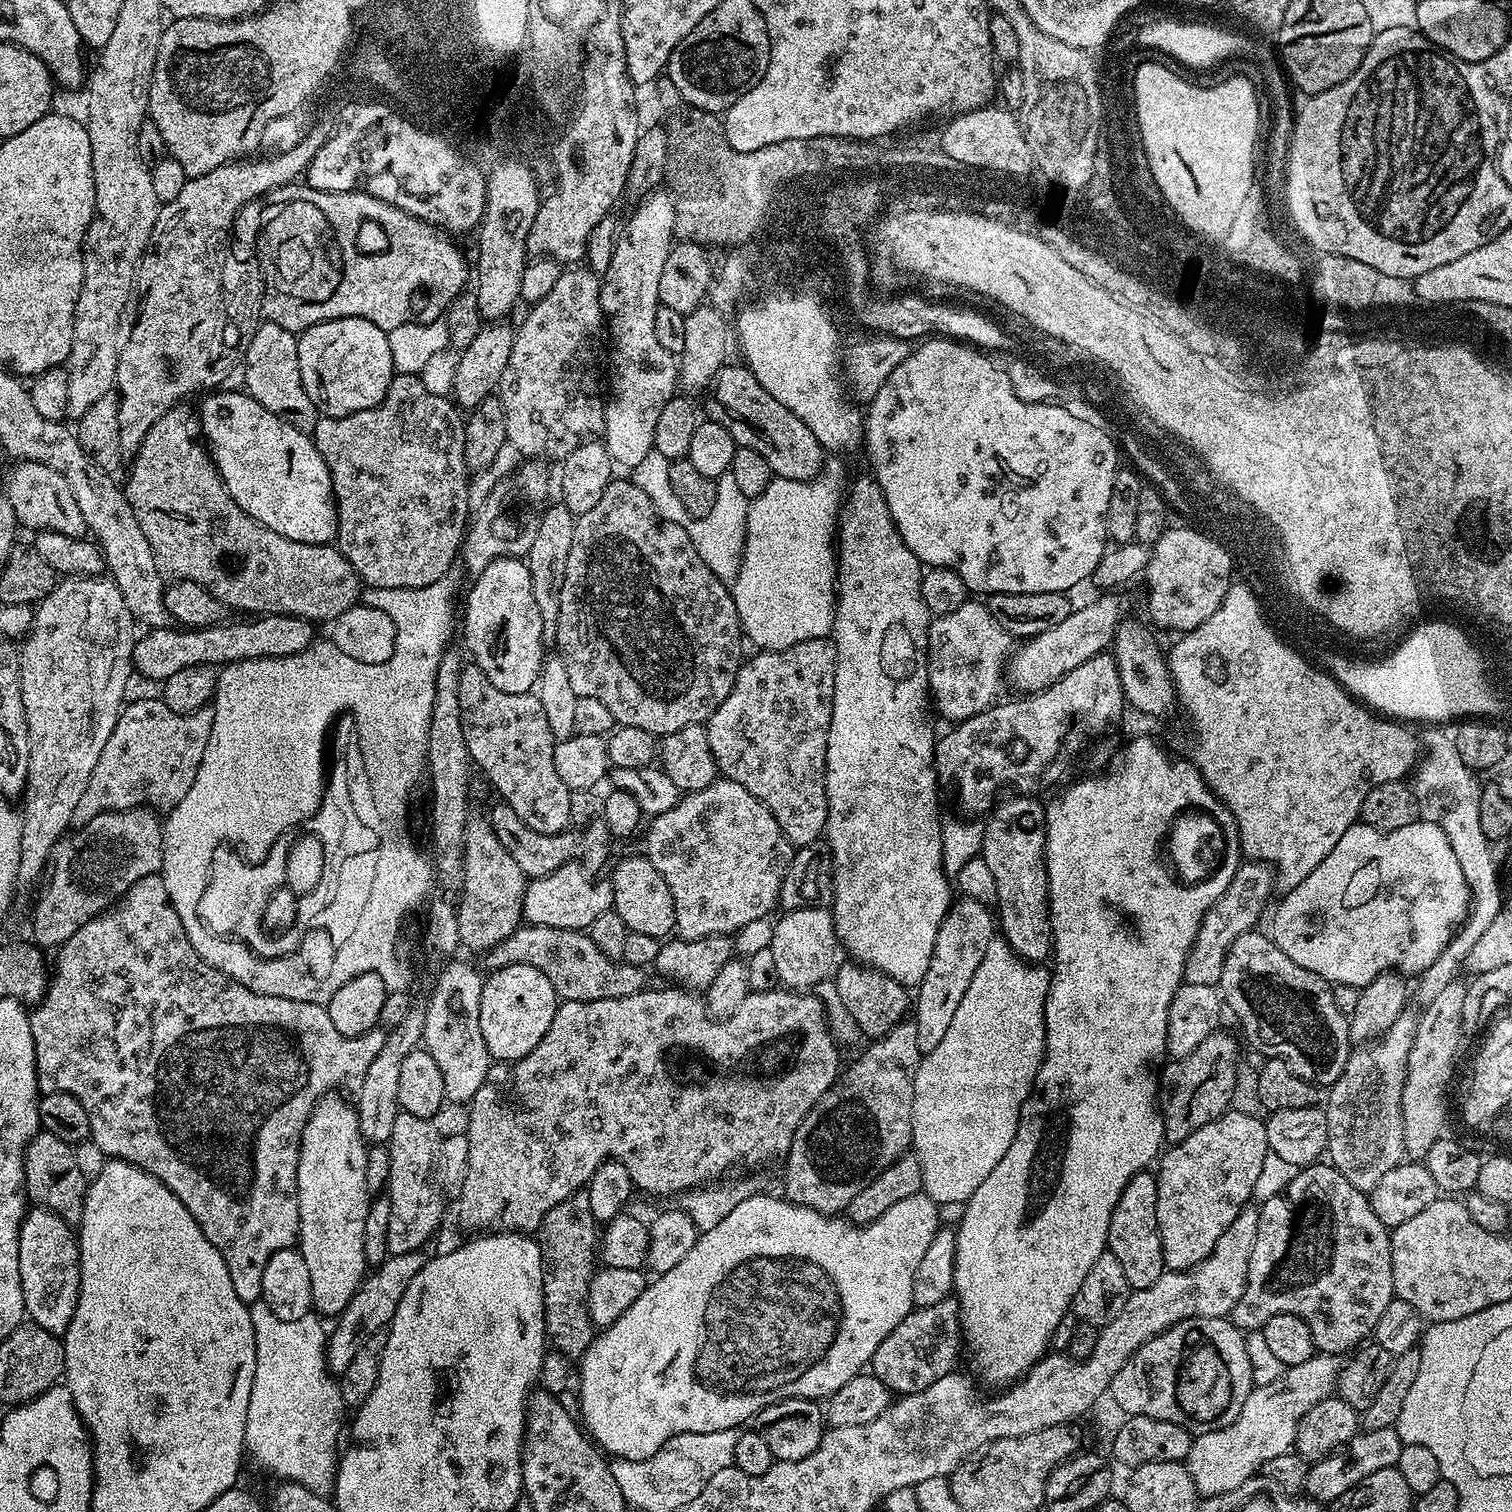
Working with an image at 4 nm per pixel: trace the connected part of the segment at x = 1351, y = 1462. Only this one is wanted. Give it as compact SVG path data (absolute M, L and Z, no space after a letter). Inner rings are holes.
M1395 1427L1373 1432L1361 1431L1349 1444L1315 1461L1309 1467L1304 1492L1311 1499L1319 1500L1325 1506L1331 1505L1338 1498L1342 1498L1342 1494L1346 1494L1346 1490L1358 1486L1358 1482L1362 1482L1362 1478L1370 1478L1370 1474L1375 1474L1378 1470L1396 1467L1404 1445L1396 1433Z

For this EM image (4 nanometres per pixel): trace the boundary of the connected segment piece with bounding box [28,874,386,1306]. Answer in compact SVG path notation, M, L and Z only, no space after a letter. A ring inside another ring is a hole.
M160 874L147 876L138 882L134 882L132 889L124 893L119 903L102 913L101 916L95 916L93 920L86 922L86 926L82 926L74 934L70 934L70 938L64 944L60 945L58 955L60 955L60 957L56 960L56 968L54 964L54 971L51 973L49 986L44 991L44 996L41 998L40 1003L31 1009L28 1017L28 1021L30 1022L30 1034L34 1038L36 1081L38 1082L41 1093L65 1092L66 1094L74 1094L74 1098L78 1098L78 1102L82 1102L82 1106L86 1109L86 1114L90 1118L90 1130L92 1131L90 1138L103 1150L105 1157L137 1164L139 1168L146 1170L154 1178L158 1178L158 1182L165 1184L168 1189L180 1199L182 1206L186 1206L186 1210L190 1210L190 1214L194 1218L194 1222L198 1222L202 1234L206 1234L208 1241L222 1254L222 1258L230 1270L230 1282L234 1282L234 1291L237 1292L238 1298L243 1304L249 1306L257 1303L257 1301L261 1299L261 1292L263 1290L263 1270L266 1268L267 1262L270 1261L271 1255L293 1247L293 1245L297 1243L300 1235L300 1211L298 1210L298 1198L296 1197L296 1179L298 1178L300 1139L304 1133L306 1122L310 1118L310 1114L314 1110L316 1103L318 1103L322 1097L329 1095L333 1090L339 1089L336 1088L339 1084L344 1088L351 1088L351 1090L356 1090L360 1087L366 1070L369 1069L371 1062L377 1057L378 1052L382 1050L386 1035L385 1029L377 1026L370 1029L365 1036L343 1036L342 1034L338 1034L334 1022L330 1022L330 1014L324 1004L298 1002L294 998L278 998L277 996L258 994L254 990L242 986L237 980L230 979L222 969L215 968L214 965L206 963L198 954L198 950L194 950L194 946L182 926L182 918L178 918L178 914L170 902L170 894L164 885L163 875Z

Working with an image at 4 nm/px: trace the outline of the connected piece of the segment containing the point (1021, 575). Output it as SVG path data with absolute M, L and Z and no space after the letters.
M928 338L917 343L903 364L894 366L894 374L886 378L882 390L878 390L878 394L867 401L862 452L868 455L868 464L872 467L871 475L882 490L883 500L890 510L902 542L920 559L921 565L954 570L958 578L966 582L969 593L984 592L985 597L994 594L1071 593L1075 584L1082 583L1088 575L1089 579L1096 572L1098 562L1104 556L1109 543L1106 510L1110 506L1117 474L1116 456L1112 453L1112 449L1117 449L1117 441L1111 436L1112 441L1098 425L1091 424L1088 420L1072 420L1072 408L1063 403L1023 401L1012 389L1011 375L1000 368L992 372L996 364L983 354L988 355L965 343L957 343L952 338Z

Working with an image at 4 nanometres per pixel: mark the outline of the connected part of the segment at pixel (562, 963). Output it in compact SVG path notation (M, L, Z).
M524 924L489 951L481 953L481 969L493 972L508 965L530 965L549 978L561 1001L602 1001L629 997L645 989L645 969L639 964L612 960L590 939L587 931L541 924Z

